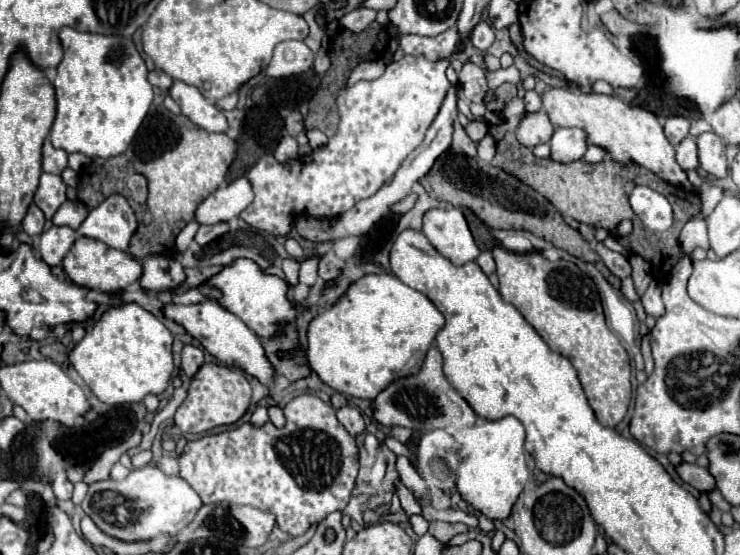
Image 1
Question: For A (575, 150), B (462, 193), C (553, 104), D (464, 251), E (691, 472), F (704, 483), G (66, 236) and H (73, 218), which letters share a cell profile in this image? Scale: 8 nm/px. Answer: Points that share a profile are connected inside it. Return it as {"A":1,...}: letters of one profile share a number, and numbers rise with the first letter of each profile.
{"A":1,"B":2,"C":3,"D":4,"E":5,"F":5,"G":6,"H":7}

